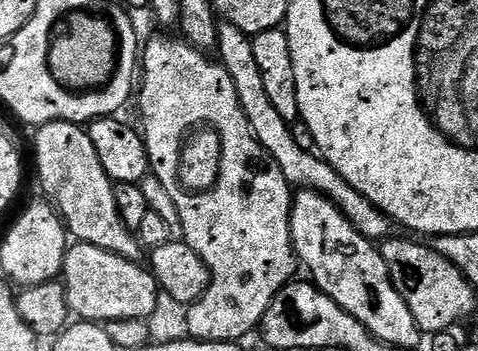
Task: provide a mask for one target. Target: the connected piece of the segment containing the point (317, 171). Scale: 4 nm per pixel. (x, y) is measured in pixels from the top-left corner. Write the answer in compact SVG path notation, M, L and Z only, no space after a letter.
M233 23L227 25L221 26L218 30L217 48L218 52L220 51L218 55L222 64L232 75L234 86L238 91L238 98L241 100L242 109L246 113L254 137L269 151L272 159L276 159L276 163L280 163L280 167L292 183L298 184L299 181L302 187L307 190L321 193L323 197L330 198L338 206L338 210L354 224L356 231L360 231L375 243L389 238L392 233L390 230L391 218L367 197L362 196L321 156L315 155L313 157L312 154L302 150L302 145L294 138L289 123L282 118L281 111L274 106L277 105L275 98L271 97L269 91L264 87L264 79L258 81L258 75L261 73L260 67L254 69L256 61L250 61L250 57L255 57L254 42L251 36Z

